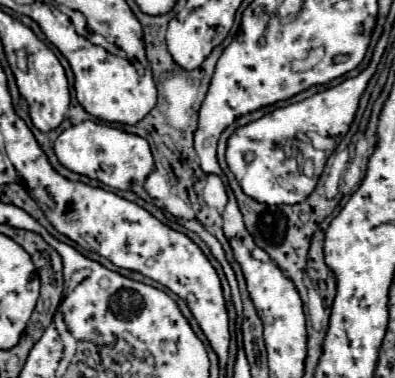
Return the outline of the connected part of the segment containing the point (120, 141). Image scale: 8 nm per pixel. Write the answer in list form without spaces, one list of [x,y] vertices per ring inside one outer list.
[[[83,121],[65,129],[55,141],[55,155],[67,169],[79,175],[87,175],[89,179],[97,179],[113,189],[132,191],[145,201],[153,201],[145,191],[143,183],[149,173],[155,171],[153,155],[149,143],[133,133],[123,129],[115,129],[109,125],[101,125],[95,121]]]

